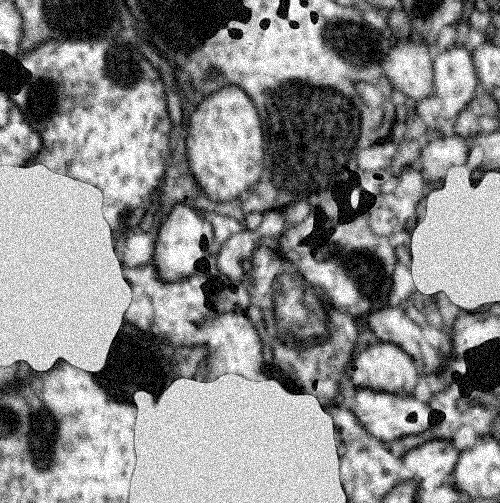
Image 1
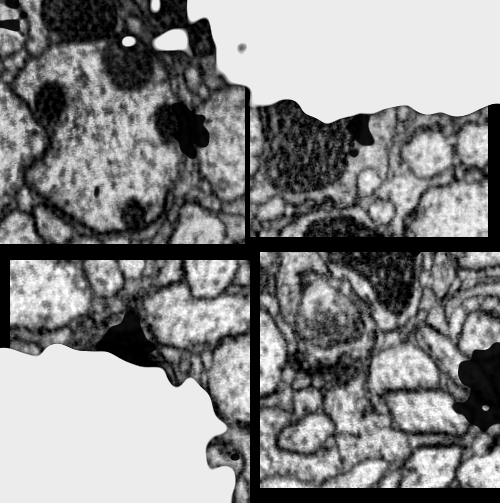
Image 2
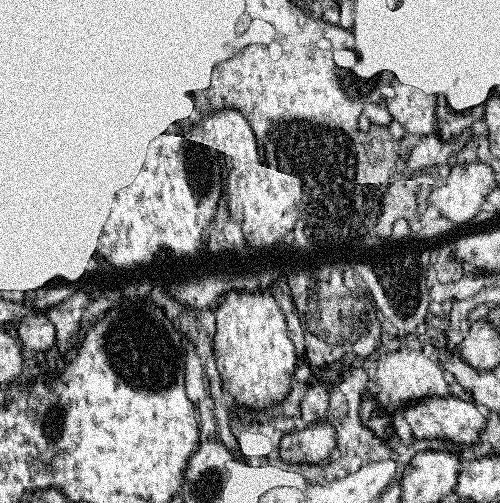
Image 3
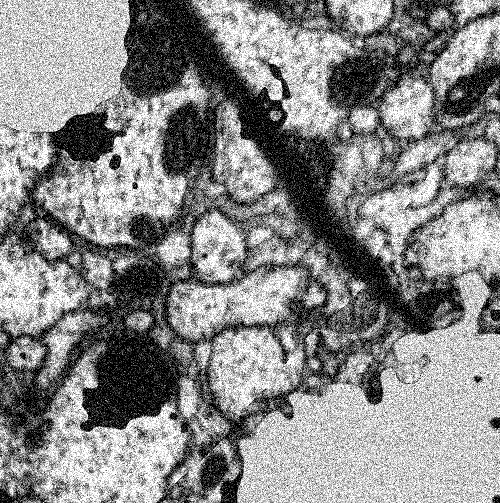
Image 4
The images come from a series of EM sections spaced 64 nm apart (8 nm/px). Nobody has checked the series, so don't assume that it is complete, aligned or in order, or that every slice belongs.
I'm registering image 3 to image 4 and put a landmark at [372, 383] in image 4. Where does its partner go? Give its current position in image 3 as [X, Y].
[364, 395]

